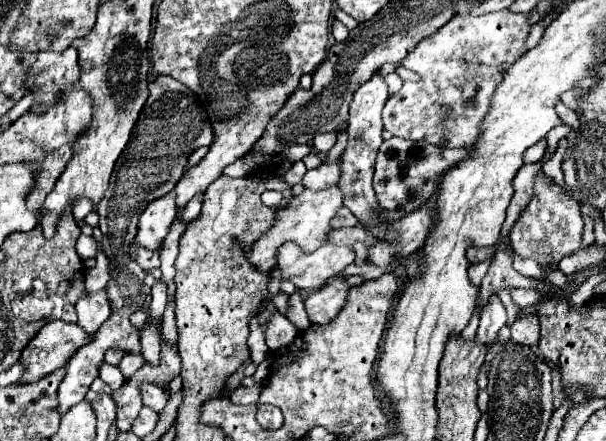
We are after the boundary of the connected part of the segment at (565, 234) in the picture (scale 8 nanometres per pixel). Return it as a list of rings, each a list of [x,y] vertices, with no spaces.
[[[540,171],[534,183],[534,197],[530,205],[522,211],[516,221],[510,241],[514,241],[514,253],[520,257],[528,257],[538,261],[540,265],[556,267],[566,253],[576,251],[582,245],[584,219],[580,213],[580,205],[568,197],[554,181],[546,181],[548,177]]]

